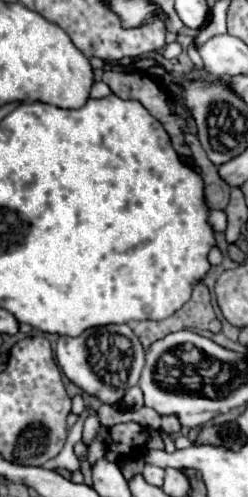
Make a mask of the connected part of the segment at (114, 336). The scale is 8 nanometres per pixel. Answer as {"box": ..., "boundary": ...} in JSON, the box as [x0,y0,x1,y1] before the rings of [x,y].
{"box":[55,325,145,405],"boundary":[[[105,325],[83,331],[79,337],[59,337],[55,357],[63,373],[85,393],[97,395],[103,403],[115,405],[123,393],[139,383],[145,365],[143,345],[127,325]]]}

